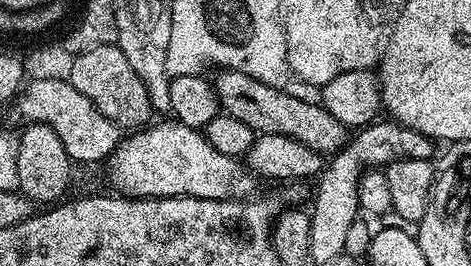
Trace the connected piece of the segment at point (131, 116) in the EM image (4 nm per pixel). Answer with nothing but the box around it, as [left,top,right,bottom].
[68,43,152,130]

